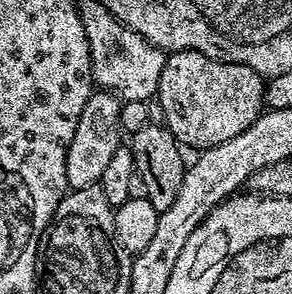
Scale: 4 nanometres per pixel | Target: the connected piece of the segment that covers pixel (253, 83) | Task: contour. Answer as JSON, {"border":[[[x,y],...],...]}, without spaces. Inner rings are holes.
{"border":[[[199,51],[167,54],[156,96],[156,103],[162,106],[165,126],[178,138],[179,144],[193,149],[220,145],[220,141],[244,133],[262,114],[265,101],[266,83],[256,69],[243,63],[225,63]]]}

